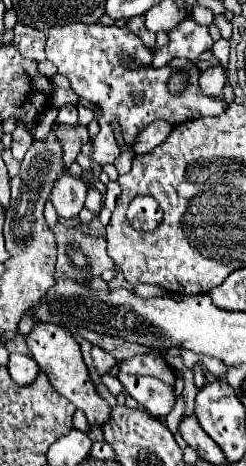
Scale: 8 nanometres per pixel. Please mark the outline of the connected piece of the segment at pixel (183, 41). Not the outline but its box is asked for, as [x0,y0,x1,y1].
[151,18,213,68]

